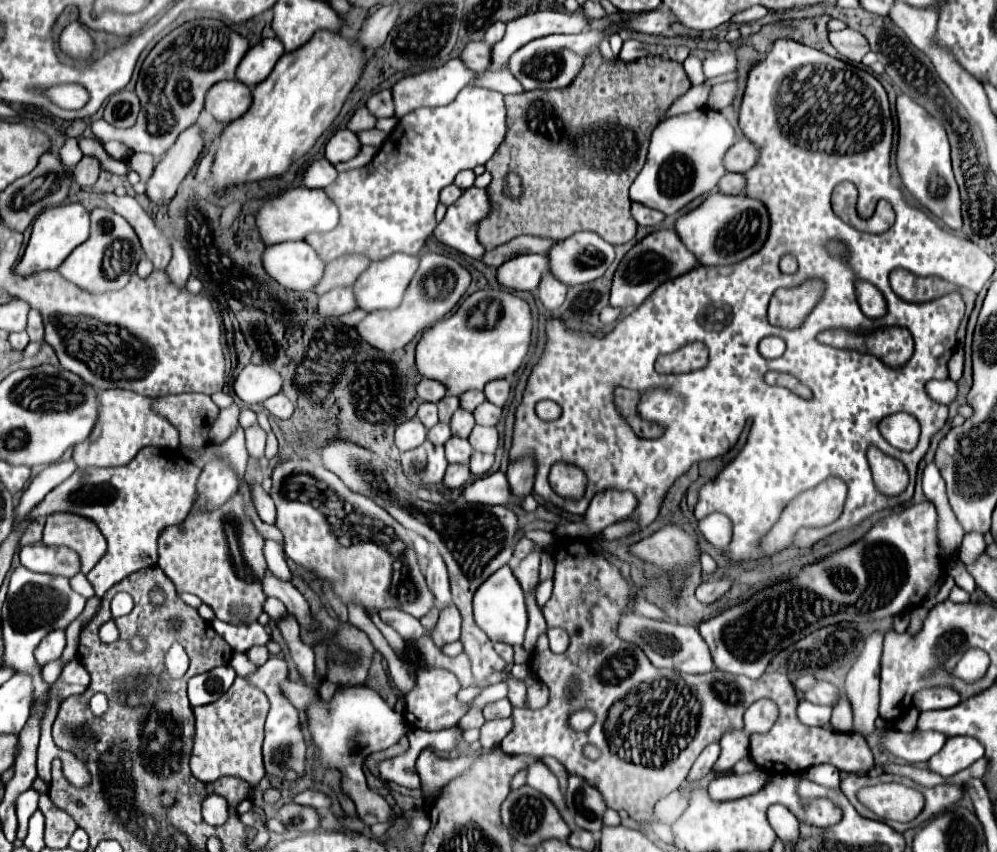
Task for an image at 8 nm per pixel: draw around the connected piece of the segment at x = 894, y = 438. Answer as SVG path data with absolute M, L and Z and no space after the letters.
M906 412L890 414L880 422L882 436L898 450L912 450L920 438L920 424Z

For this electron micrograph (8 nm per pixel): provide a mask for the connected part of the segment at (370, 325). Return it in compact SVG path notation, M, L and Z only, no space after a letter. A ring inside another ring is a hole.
M422 254L420 266L408 284L408 292L404 292L404 298L398 308L394 310L376 310L370 312L358 326L356 332L364 342L368 342L376 350L400 350L404 348L418 332L424 332L432 328L438 320L442 320L446 314L452 312L452 308L458 304L458 300L464 296L466 288L470 286L470 272L462 268L456 260L444 256L444 254Z

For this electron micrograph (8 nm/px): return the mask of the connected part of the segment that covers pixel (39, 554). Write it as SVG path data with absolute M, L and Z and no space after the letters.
M28 544L20 548L20 562L32 572L44 572L52 576L72 578L80 572L80 556L68 546L46 546L46 544Z

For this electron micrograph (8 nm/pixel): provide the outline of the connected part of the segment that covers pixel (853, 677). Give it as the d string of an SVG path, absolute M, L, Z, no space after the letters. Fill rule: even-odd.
M882 632L868 636L866 646L846 676L846 698L852 706L856 732L868 738L878 718L878 684L880 684L880 648Z

